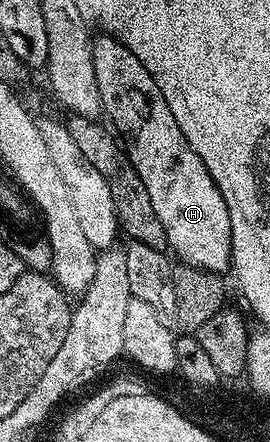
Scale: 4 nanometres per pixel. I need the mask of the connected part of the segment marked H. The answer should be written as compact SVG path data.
M110 34L96 35L91 53L97 86L101 90L103 112L108 116L106 119L113 125L114 131L125 141L127 156L133 162L137 174L141 174L141 182L145 182L145 190L153 202L157 219L161 226L165 226L167 248L171 252L175 251L184 264L192 264L210 272L226 273L226 268L228 271L232 267L229 206L225 206L225 198L221 198L221 190L207 173L205 162L201 162L193 146L189 146L181 134L181 126L177 126L177 118L173 118L173 110L169 110L169 102L165 102L161 90L157 90L157 82L153 82L149 70L145 70L137 54L133 54Z

